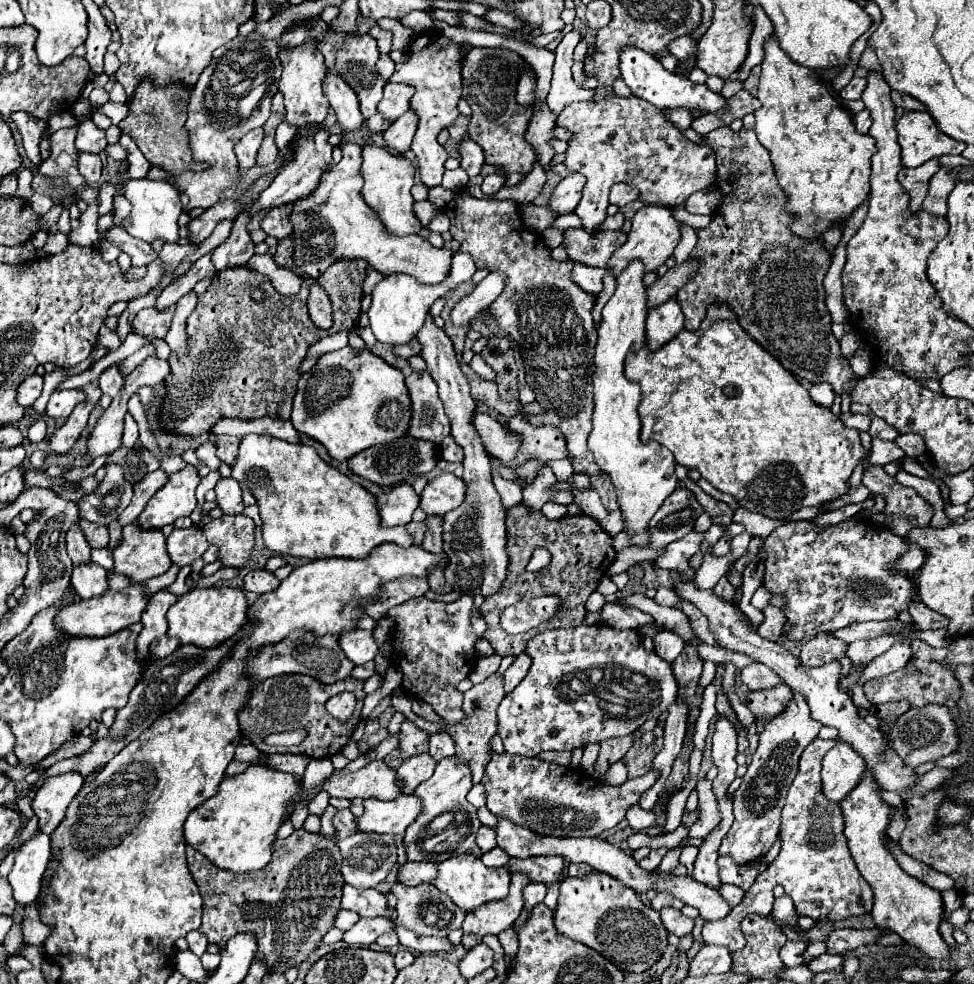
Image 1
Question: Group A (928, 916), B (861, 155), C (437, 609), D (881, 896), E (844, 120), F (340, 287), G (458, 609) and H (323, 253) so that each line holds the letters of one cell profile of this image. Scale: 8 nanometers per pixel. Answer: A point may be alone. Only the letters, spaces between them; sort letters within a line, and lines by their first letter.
A D
B E
C G
F
H

